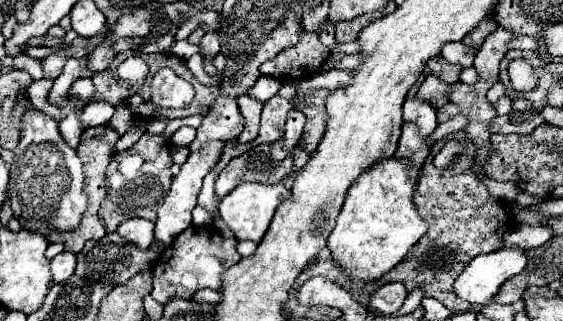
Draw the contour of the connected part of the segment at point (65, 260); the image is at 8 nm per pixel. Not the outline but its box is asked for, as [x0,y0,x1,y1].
[50,251,76,283]

